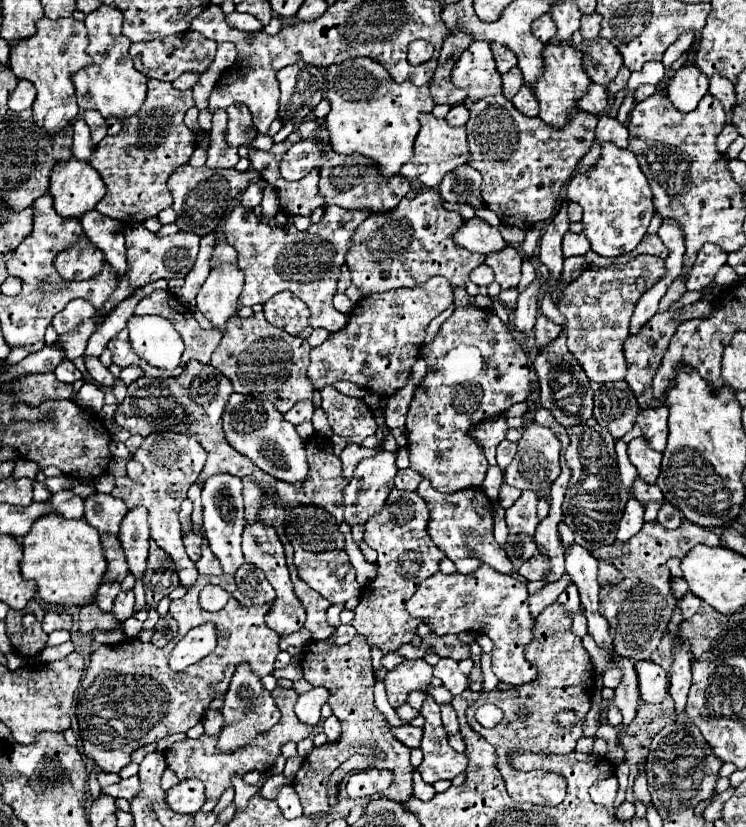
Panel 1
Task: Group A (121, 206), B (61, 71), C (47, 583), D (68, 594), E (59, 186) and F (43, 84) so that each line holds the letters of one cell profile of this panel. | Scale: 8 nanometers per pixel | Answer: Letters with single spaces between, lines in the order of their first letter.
A
B F
C D
E

